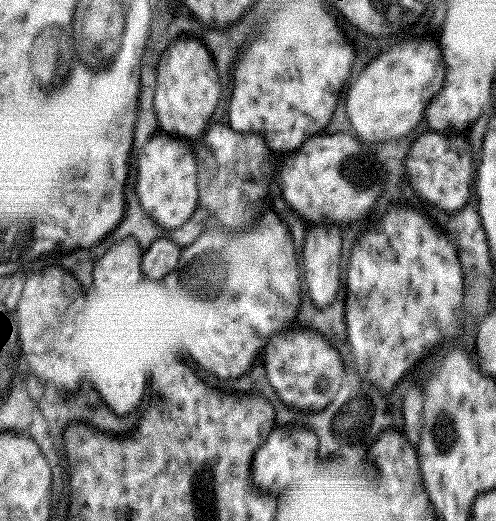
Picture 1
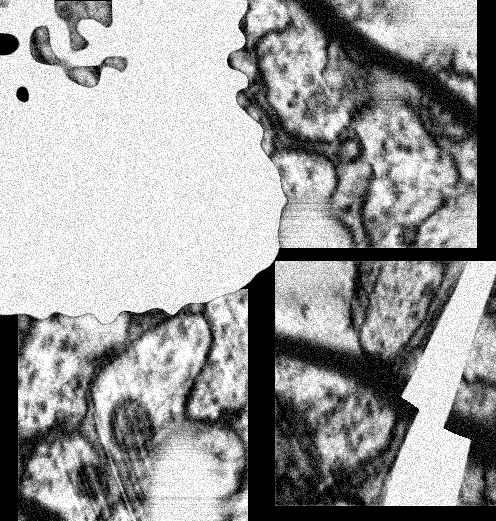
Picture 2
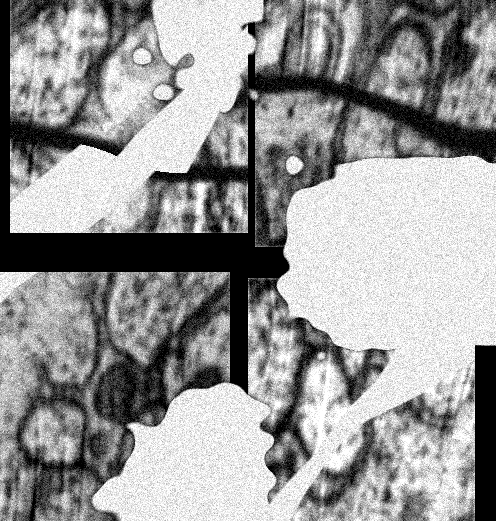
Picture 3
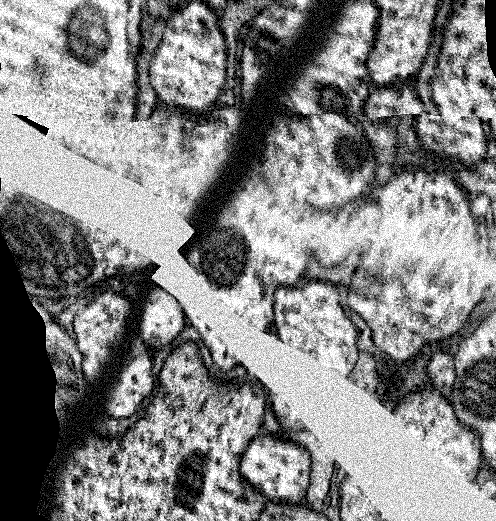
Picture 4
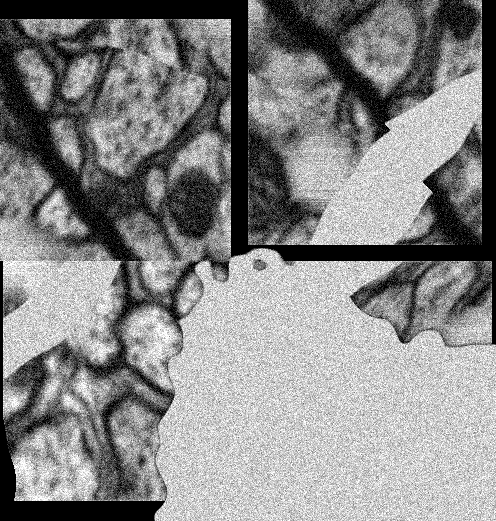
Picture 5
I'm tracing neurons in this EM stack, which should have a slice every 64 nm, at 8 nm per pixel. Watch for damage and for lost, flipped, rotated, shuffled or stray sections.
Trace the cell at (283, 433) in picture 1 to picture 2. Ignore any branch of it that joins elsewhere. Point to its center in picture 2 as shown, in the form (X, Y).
(292, 178)

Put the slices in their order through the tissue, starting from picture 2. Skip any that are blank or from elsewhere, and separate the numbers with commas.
2, 4, 5, 3, 1

